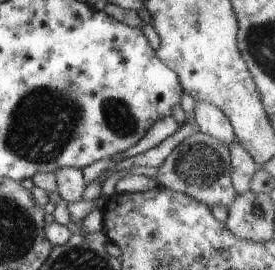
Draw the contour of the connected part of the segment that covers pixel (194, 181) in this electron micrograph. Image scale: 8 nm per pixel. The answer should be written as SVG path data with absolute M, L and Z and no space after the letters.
M201 131L191 134L191 136L185 138L182 143L177 145L166 158L166 161L157 167L157 170L159 170L159 178L157 178L157 181L163 184L163 186L177 192L182 192L194 198L197 202L206 204L211 210L215 206L229 208L233 204L233 200L237 198L233 183L231 182L230 150L227 148L227 144L223 144L221 140L215 140L215 138L203 134Z

